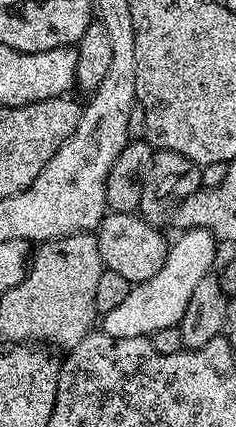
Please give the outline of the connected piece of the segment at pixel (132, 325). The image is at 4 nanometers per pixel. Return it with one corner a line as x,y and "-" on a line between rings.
190,228
181,231
179,235
180,237
177,240
171,241
168,257
162,266
162,270
158,270
158,274
154,274
154,278
146,278
146,282
134,284
130,294
126,294
126,299
120,305
114,310
103,313
103,335
119,340
122,338
142,338
143,336
150,338
158,330
175,328
179,325
182,314
186,314
186,306
190,303
190,297
194,295
194,290
198,287
198,282
202,282
202,278
206,278
213,271
212,263
216,260
216,247
218,247
216,237
201,228

